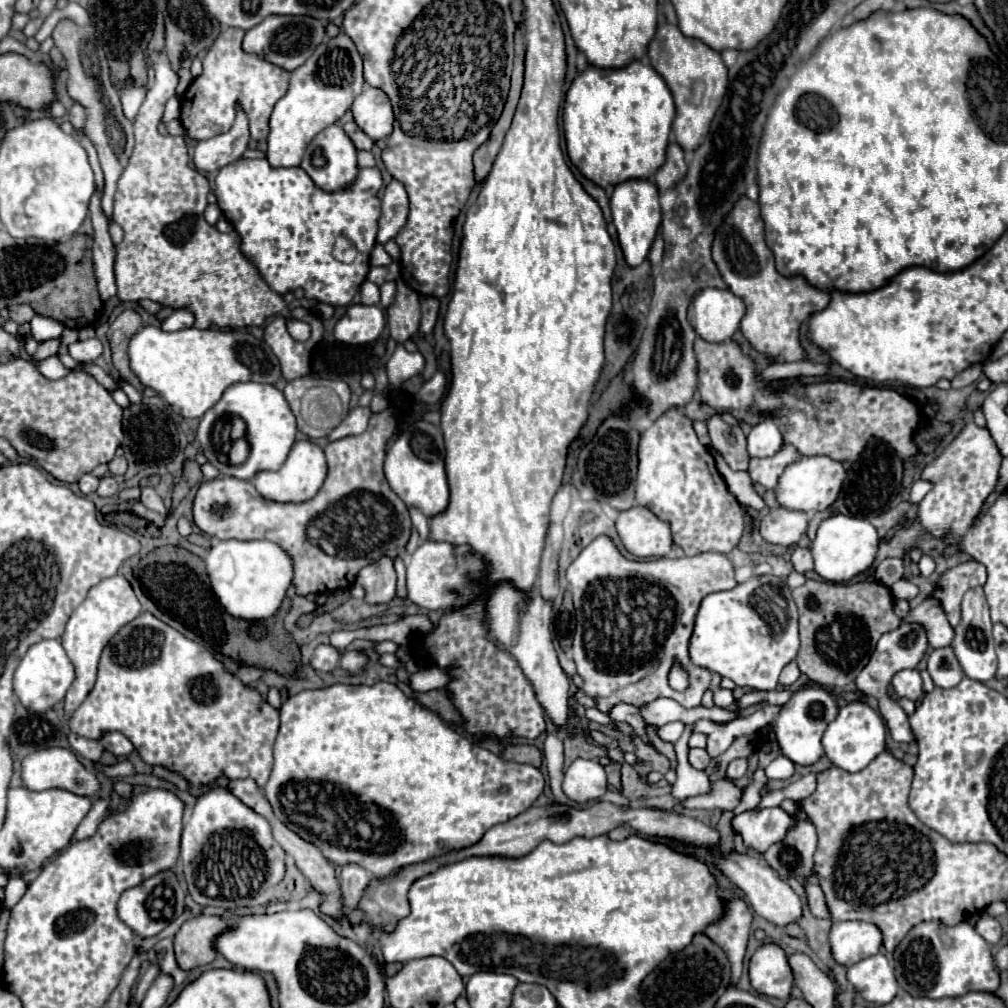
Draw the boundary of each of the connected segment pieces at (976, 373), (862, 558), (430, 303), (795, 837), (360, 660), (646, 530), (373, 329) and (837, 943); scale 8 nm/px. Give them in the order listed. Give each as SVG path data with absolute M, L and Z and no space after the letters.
M974 365L974 367L968 367L966 371L958 373L954 379L952 379L952 389L962 389L970 383L974 383L978 377L982 375L982 365Z
M840 513L832 515L820 523L816 539L810 545L814 557L814 571L830 583L840 583L840 585L848 583L856 575L872 569L878 555L878 541L880 537L870 521L858 517L846 517Z
M426 297L422 303L422 321L420 321L420 335L426 335L434 329L436 317L438 317L438 299L436 297Z
M798 819L798 823L790 829L786 839L782 843L776 843L764 853L764 861L768 867L772 867L782 879L798 879L798 881L808 881L814 875L814 853L818 847L818 835L816 829L810 821Z
M346 653L346 655L340 659L340 667L346 669L346 671L356 671L356 669L360 669L364 663L366 663L366 657L364 657L362 653Z
M632 507L628 511L622 511L616 519L616 531L624 543L624 547L638 555L638 557L666 557L674 545L670 523L658 519L650 509L646 507Z
M350 305L334 327L334 339L346 345L362 345L378 339L386 321L378 305Z
M842 921L830 929L830 945L834 959L850 967L870 955L880 953L882 931L866 921Z

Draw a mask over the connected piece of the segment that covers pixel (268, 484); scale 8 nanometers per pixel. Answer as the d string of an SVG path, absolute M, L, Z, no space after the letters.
M296 441L294 447L290 449L286 463L278 471L258 471L258 475L254 475L254 479L252 479L252 483L254 483L254 487L258 487L258 493L264 499L278 501L278 503L290 503L290 501L304 503L304 501L310 501L320 491L324 479L326 479L324 451L312 441Z

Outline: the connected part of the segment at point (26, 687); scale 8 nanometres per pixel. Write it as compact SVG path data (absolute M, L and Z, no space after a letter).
M46 639L42 643L32 645L28 653L22 657L14 673L14 693L18 695L20 703L26 709L42 713L64 701L64 695L70 689L72 681L74 681L74 665L70 663L60 639Z

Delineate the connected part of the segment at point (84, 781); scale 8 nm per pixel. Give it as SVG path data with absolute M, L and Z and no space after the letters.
M56 747L56 749L36 751L34 755L28 755L22 761L22 779L30 791L46 791L46 789L58 787L58 789L66 789L66 791L80 795L80 797L98 797L100 795L100 781L98 781L96 773L86 769L78 761L74 751L70 751L70 749Z

